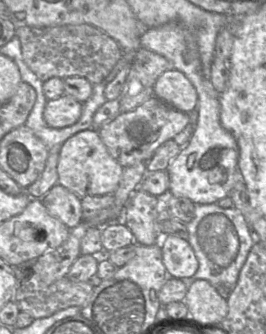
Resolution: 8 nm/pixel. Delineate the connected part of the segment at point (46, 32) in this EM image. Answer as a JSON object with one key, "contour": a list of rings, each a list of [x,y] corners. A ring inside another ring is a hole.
{"contour":[[[88,24],[49,27],[22,26],[16,29],[25,63],[43,82],[53,77],[86,78],[91,84],[102,82],[122,57],[118,43],[101,29]]]}

